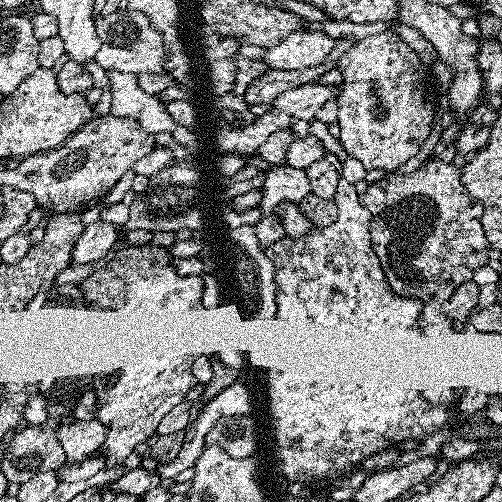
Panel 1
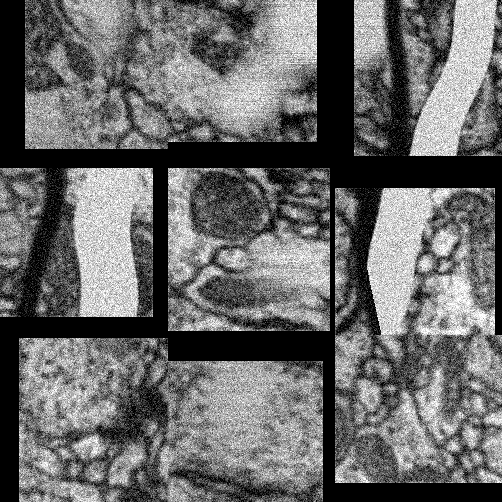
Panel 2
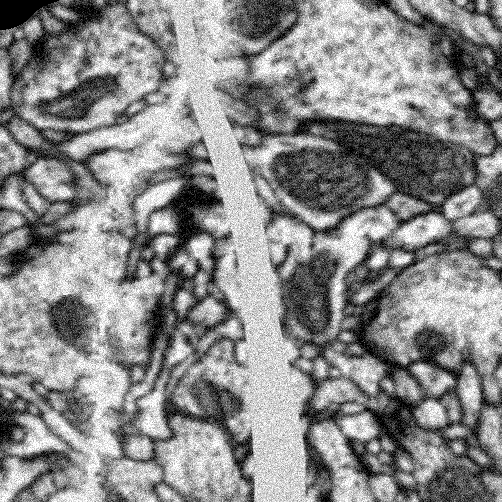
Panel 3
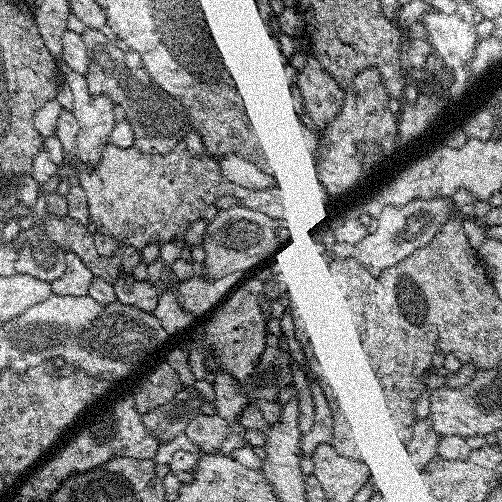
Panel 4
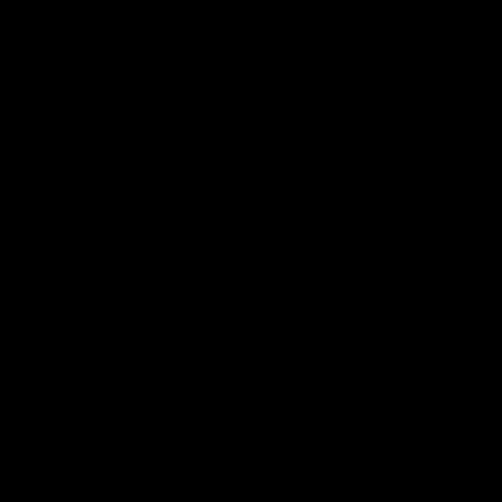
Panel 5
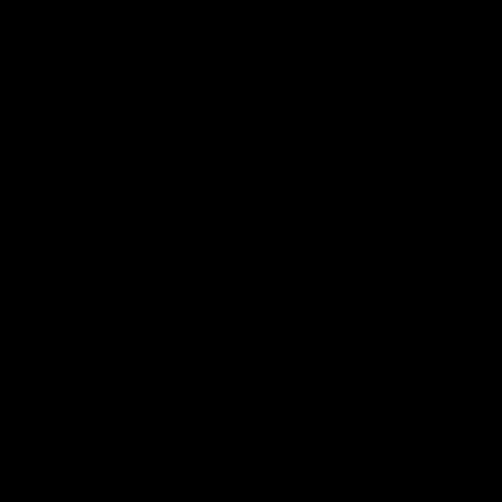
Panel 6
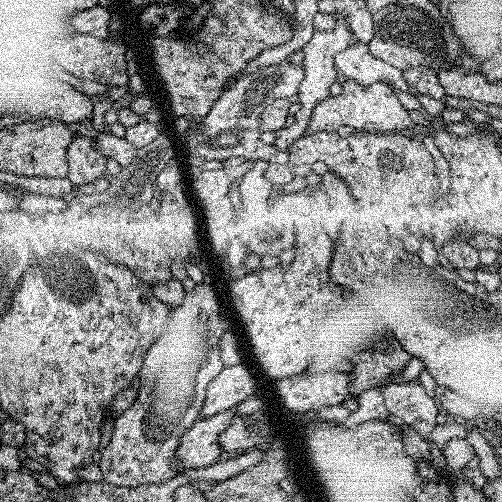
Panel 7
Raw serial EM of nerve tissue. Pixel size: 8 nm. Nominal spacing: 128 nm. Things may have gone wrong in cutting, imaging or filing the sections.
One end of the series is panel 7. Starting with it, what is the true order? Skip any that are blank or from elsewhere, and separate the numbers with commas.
7, 4, 1, 3, 2

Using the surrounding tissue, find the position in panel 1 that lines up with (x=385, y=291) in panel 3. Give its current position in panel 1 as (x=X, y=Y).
(x=180, y=275)

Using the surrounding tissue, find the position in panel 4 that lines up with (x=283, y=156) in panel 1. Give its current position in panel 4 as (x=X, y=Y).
(x=225, y=393)

